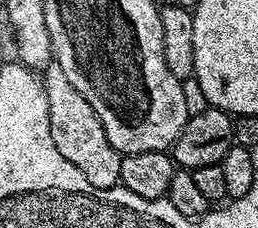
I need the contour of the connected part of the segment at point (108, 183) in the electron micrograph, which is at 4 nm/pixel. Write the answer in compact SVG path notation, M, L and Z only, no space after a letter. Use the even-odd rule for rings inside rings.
M55 64L43 67L42 83L48 101L48 111L50 112L50 136L54 140L54 148L86 176L90 184L99 190L109 190L120 185L120 151L106 140L106 128L102 128L102 120L90 108L90 104L82 97L82 92L66 80L66 72Z

